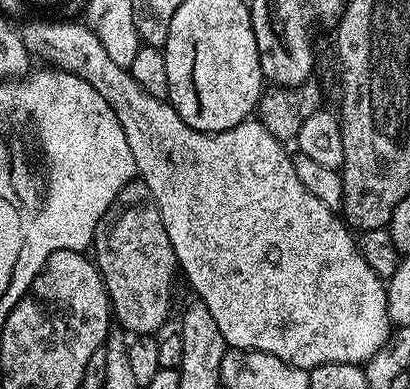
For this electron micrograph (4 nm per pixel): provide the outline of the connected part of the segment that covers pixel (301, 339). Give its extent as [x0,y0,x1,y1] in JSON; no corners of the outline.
[20,20,388,372]

